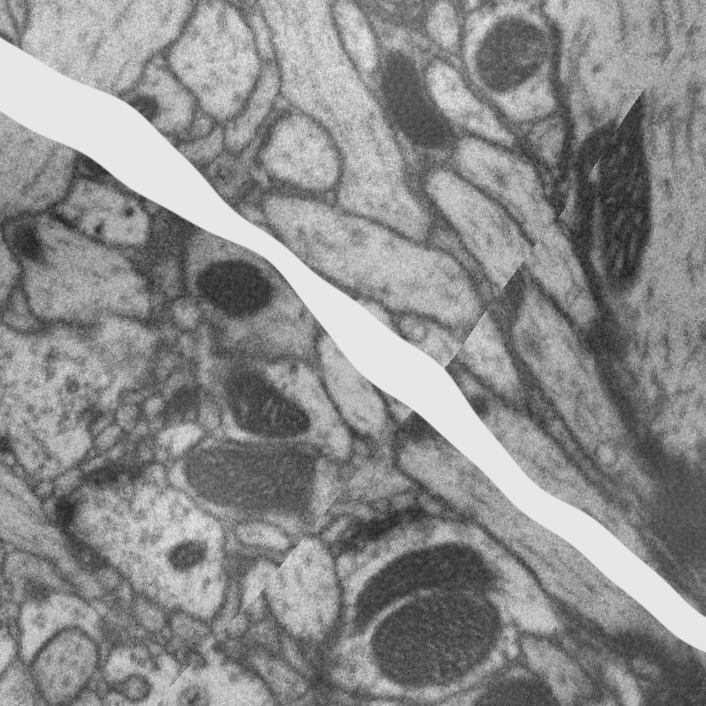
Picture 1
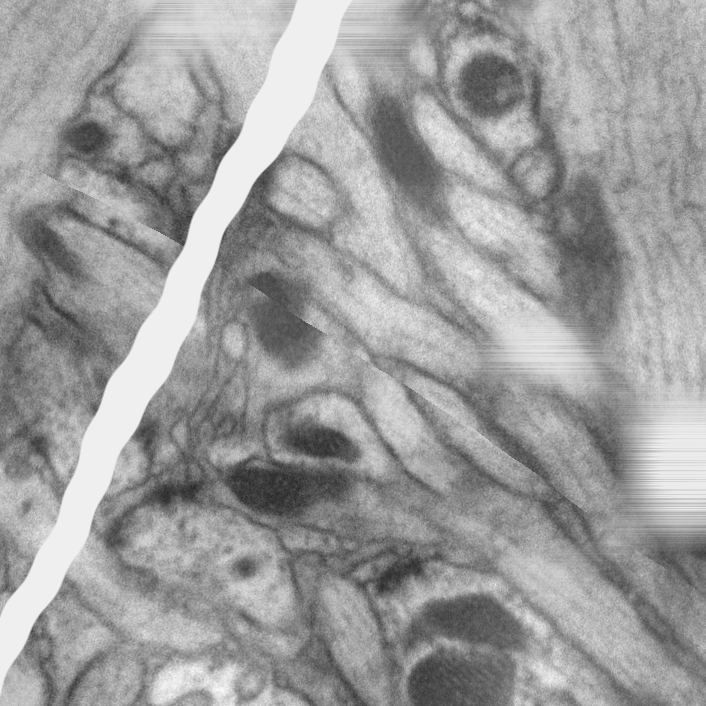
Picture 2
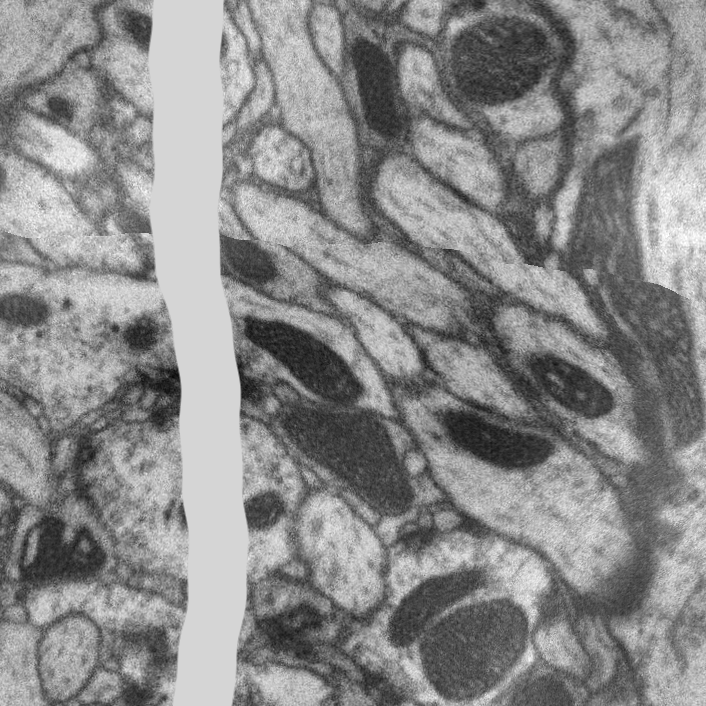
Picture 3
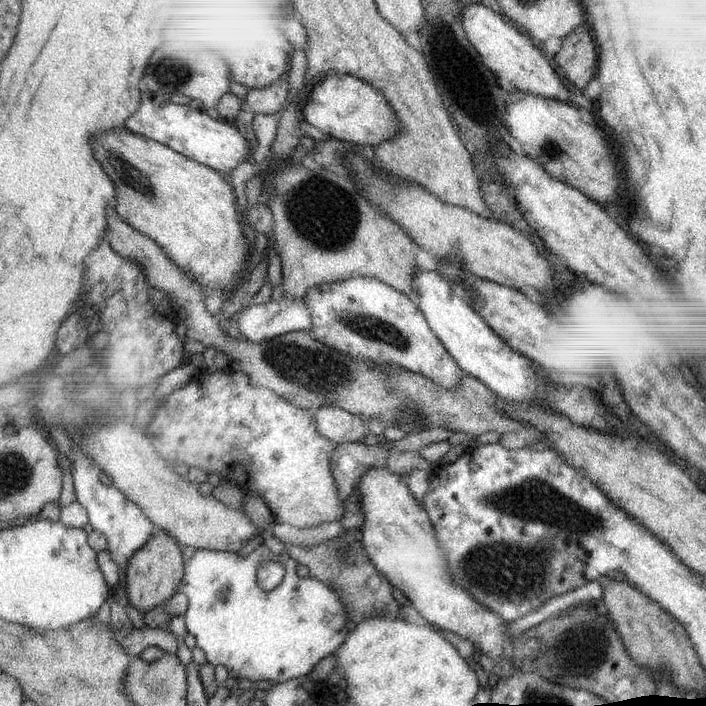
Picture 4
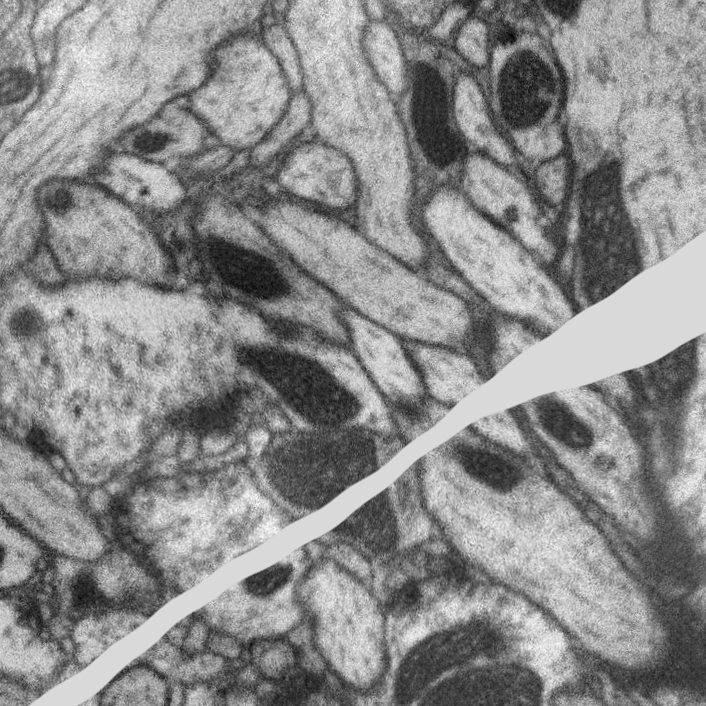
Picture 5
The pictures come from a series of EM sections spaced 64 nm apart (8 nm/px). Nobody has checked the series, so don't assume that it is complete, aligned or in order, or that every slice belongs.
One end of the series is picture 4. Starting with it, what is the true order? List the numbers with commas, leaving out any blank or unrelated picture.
4, 2, 1, 5, 3

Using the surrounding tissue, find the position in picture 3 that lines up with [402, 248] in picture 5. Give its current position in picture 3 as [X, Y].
[364, 229]

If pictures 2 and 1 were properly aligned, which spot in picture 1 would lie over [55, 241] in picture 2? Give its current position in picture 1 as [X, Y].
[43, 251]

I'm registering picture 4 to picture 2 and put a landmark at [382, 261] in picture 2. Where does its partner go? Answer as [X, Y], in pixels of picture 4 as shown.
[431, 168]

